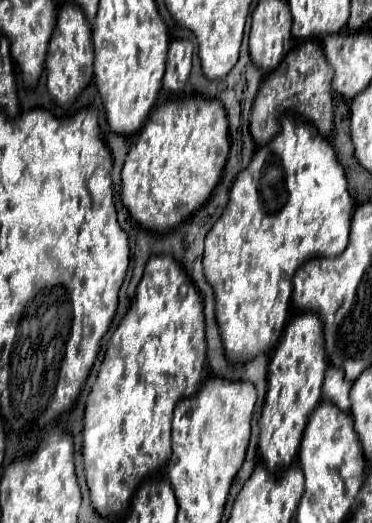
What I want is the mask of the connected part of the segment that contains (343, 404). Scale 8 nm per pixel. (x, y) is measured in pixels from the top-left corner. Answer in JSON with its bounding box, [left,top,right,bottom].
[323,366,351,414]

